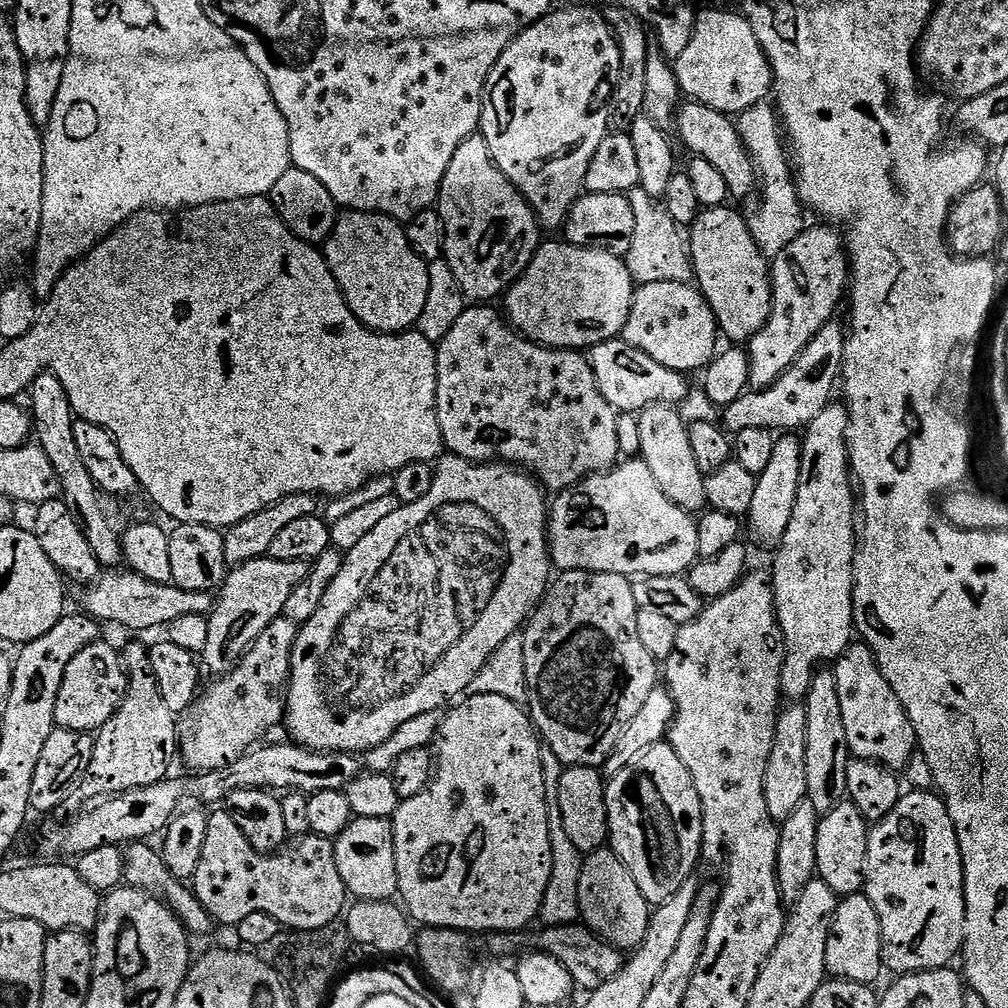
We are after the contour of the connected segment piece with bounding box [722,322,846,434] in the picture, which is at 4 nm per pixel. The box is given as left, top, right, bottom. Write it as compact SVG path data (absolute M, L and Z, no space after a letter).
M830 322L814 334L814 338L798 354L798 358L769 388L748 390L723 409L723 427L735 434L750 430L750 426L773 430L804 430L833 399L832 387L837 387L844 367L844 341L846 328L843 323Z

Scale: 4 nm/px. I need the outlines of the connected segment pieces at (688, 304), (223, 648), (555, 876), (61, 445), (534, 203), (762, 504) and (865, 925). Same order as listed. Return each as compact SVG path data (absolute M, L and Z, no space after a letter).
M680 278L670 280L649 280L641 283L632 293L632 305L630 306L630 318L626 318L626 326L622 333L623 339L633 344L638 350L650 354L654 362L662 362L675 372L693 374L692 372L704 370L717 356L716 336L718 340L718 329L716 319L706 302L706 298L700 292L695 283L683 284Z
M271 555L235 565L224 577L208 616L210 635L206 638L206 646L198 653L201 673L208 675L209 672L212 678L219 678L245 659L256 639L279 621L276 619L281 619L286 598L290 598L294 586L306 578L308 571L307 560L274 560Z
M541 747L542 774L546 782L546 802L548 803L548 825L550 826L550 842L552 843L552 873L550 882L546 886L544 901L540 907L539 919L546 922L576 922L580 915L580 869L582 867L582 853L566 834L566 826L562 822L562 810L558 806L558 786L564 773L565 765L547 747Z
M45 370L38 374L38 378L34 378L30 389L31 396L30 415L34 421L34 436L40 448L46 450L56 470L56 476L60 479L62 499L79 520L86 534L86 542L90 542L90 550L94 550L94 558L98 558L101 569L115 569L124 558L124 551L120 545L121 533L118 528L116 532L111 518L104 513L104 508L100 505L102 493L90 478L90 470L86 470L86 462L82 462L82 454L78 454L78 442L74 442L77 417L66 394L66 386L55 373Z
M561 7L550 15L544 16L537 24L531 24L525 28L511 44L508 45L494 70L490 70L488 75L488 86L484 98L484 109L480 115L479 135L484 137L486 146L492 155L492 161L506 174L506 178L520 193L524 195L528 205L536 214L536 219L545 229L559 229L568 218L568 211L574 206L574 202L582 195L584 179L590 168L590 162L594 158L594 150L603 142L605 136L609 135L608 113L614 104L614 93L616 84L620 81L620 47L616 41L616 33L612 27L604 20L603 11L595 12L592 8L567 8Z
M794 432L779 435L770 457L769 465L757 475L753 501L746 513L745 531L749 540L756 546L770 550L779 549L780 542L785 536L790 524L790 517L797 502L798 478L801 477L801 437Z
M863 894L843 897L836 905L836 913L832 915L832 925L828 931L825 969L833 977L872 986L880 976L880 968L882 972L883 955L878 910L874 910L870 898Z

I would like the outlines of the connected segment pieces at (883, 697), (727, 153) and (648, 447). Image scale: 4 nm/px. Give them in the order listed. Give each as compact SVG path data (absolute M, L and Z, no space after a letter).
M863 642L849 644L839 660L835 661L834 671L849 753L862 760L877 760L893 770L907 769L913 752L918 748L916 731L868 645Z
M684 102L679 105L674 117L674 125L680 131L680 140L693 153L693 157L704 159L717 167L726 178L729 197L744 200L758 188L758 173L752 163L744 139L740 137L740 129L731 115L714 110L710 106L697 102Z
M647 404L638 415L638 438L640 439L639 455L650 466L654 478L668 498L687 512L699 513L705 507L704 478L706 473L698 466L694 449L690 446L689 425L680 417L679 407L665 404Z

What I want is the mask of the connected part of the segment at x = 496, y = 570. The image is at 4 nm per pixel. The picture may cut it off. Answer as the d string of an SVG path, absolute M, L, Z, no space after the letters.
M444 454L439 457L438 463L435 465L436 473L434 474L434 484L430 486L429 493L419 500L417 504L406 504L395 508L388 516L387 520L378 522L370 531L363 533L359 537L360 540L348 552L348 557L344 560L344 565L339 569L335 569L334 575L326 594L322 598L322 602L318 606L318 610L314 610L314 614L310 619L303 621L299 625L296 640L290 645L290 653L292 652L292 681L289 682L288 688L286 684L286 724L288 720L288 732L293 741L303 744L304 747L313 750L327 750L329 752L347 752L349 754L363 754L369 748L376 748L382 742L386 742L386 738L390 738L394 734L394 730L398 730L398 726L402 726L410 718L414 718L417 709L421 706L428 706L431 700L444 700L447 696L459 697L463 688L472 688L476 683L476 675L484 669L484 664L494 654L494 650L498 650L498 646L502 646L502 642L506 642L506 638L517 635L518 629L527 621L530 613L535 609L536 605L544 599L546 589L550 584L550 577L554 572L552 562L552 553L548 551L548 512L546 511L546 500L544 504L544 496L546 492L538 483L535 475L529 474L527 471L521 470L516 466L505 466L500 462L477 462L468 460L464 456L455 454Z

